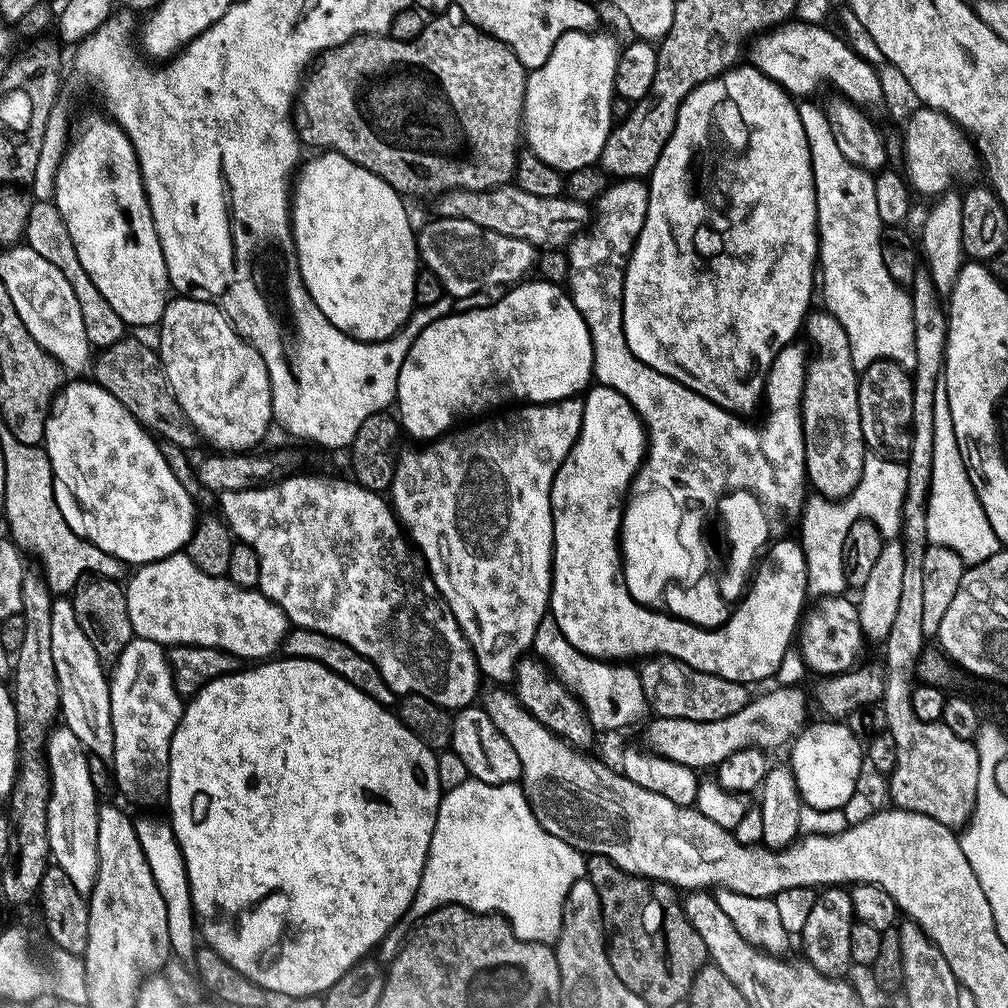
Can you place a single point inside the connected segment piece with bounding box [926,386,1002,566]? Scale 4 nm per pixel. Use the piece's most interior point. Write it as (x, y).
(956, 520)

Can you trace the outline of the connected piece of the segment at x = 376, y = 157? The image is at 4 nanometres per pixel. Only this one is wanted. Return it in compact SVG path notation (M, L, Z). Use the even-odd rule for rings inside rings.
M436 14L427 21L418 34L410 42L398 42L387 34L373 34L371 36L356 36L352 40L339 44L336 48L329 48L327 52L321 52L311 65L306 79L302 84L302 100L304 96L304 112L308 115L308 128L312 136L324 150L340 152L346 158L358 162L366 170L378 174L378 178L399 192L401 197L429 196L435 198L441 192L454 192L468 190L470 192L488 192L491 188L503 188L513 183L516 175L516 161L522 148L522 121L524 118L524 95L526 94L526 82L528 72L518 62L518 58L501 42L489 36L487 31L481 30L474 24L461 22L455 24L448 14ZM355 132L364 132L360 140L368 144L368 152L360 152L355 144Z

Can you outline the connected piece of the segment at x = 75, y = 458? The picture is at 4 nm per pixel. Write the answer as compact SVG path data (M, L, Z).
M69 379L56 393L42 447L50 458L58 510L62 510L62 518L66 518L66 526L70 526L74 534L86 538L98 546L98 550L106 550L106 554L118 558L125 566L149 564L187 549L198 519L194 497L174 478L174 470L166 466L166 458L162 458L160 444L153 433L138 423L134 414L95 379Z

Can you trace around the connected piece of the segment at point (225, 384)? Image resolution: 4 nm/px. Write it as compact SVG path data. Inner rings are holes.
M177 295L169 299L158 331L160 365L164 367L174 398L184 412L184 419L190 421L197 433L203 439L205 436L216 447L213 449L221 453L244 454L255 449L252 447L267 434L268 427L274 424L270 374L266 370L266 362L262 362L262 354L258 354L252 344L242 339L236 331L236 325L216 305L191 296Z

